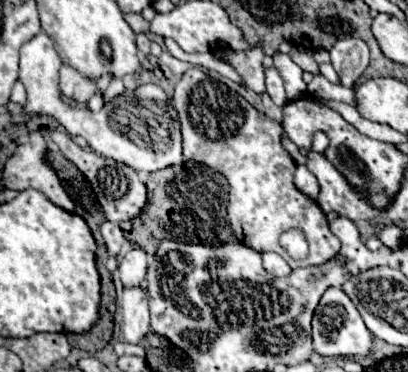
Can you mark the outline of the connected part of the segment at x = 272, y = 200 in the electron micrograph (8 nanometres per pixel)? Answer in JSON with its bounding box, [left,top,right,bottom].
[172,67,340,269]

